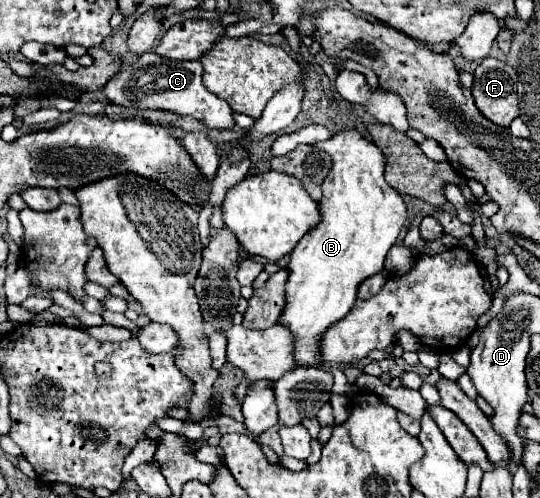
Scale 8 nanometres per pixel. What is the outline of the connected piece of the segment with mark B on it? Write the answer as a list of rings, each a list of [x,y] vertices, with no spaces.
[[[342,129],[336,135],[332,135],[328,141],[318,145],[332,157],[332,169],[328,177],[322,183],[322,199],[318,203],[320,209],[320,223],[312,227],[300,243],[290,253],[290,277],[286,285],[286,307],[280,317],[280,323],[288,325],[290,331],[296,337],[296,361],[302,367],[322,367],[318,359],[318,339],[312,335],[318,335],[328,325],[342,319],[356,301],[356,289],[358,285],[374,275],[380,273],[384,267],[384,257],[388,249],[396,243],[400,231],[406,225],[408,209],[402,201],[402,195],[396,193],[384,179],[386,171],[386,157],[380,147],[376,147],[372,141],[368,141],[360,131],[356,129]]]

